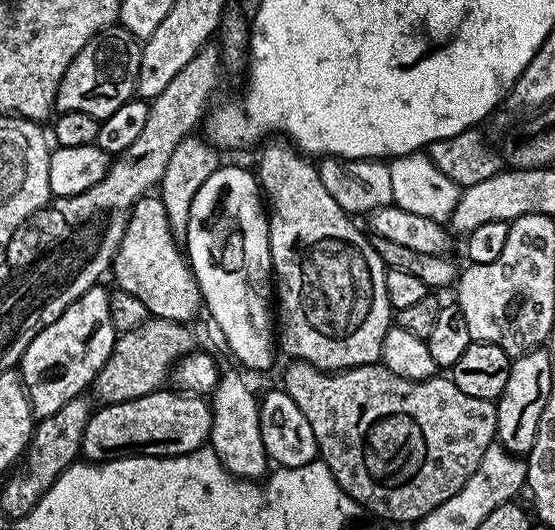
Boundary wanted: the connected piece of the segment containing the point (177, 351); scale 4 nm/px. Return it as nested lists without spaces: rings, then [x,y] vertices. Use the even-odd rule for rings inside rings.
[[[150,317],[144,325],[119,334],[114,340],[112,353],[97,368],[98,376],[94,379],[94,391],[102,398],[101,402],[132,401],[159,390],[165,384],[162,382],[165,381],[170,366],[195,350],[194,335],[190,329],[184,323]]]

